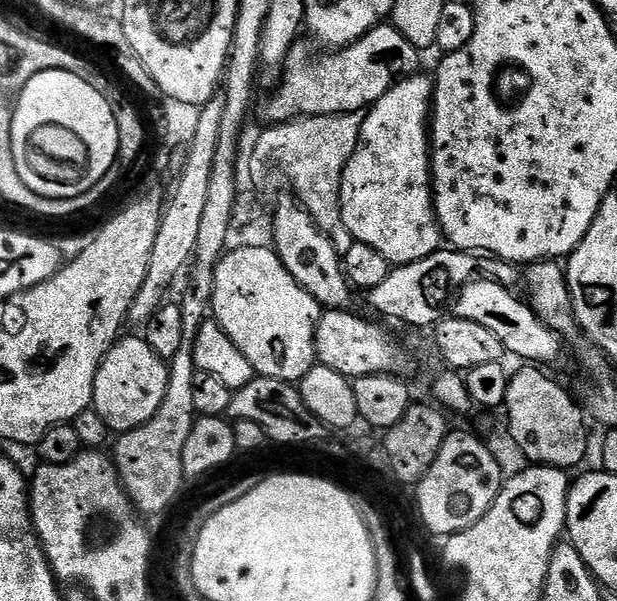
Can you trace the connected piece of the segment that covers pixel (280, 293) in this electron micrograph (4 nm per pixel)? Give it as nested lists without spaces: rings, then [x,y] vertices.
[[[272,246],[265,247],[237,247],[226,250],[217,267],[213,270],[213,302],[211,304],[212,318],[235,341],[237,348],[251,361],[254,372],[258,376],[266,375],[284,383],[300,384],[301,378],[317,363],[315,349],[315,333],[317,323],[323,314],[320,303],[311,297],[287,273],[283,261]]]

